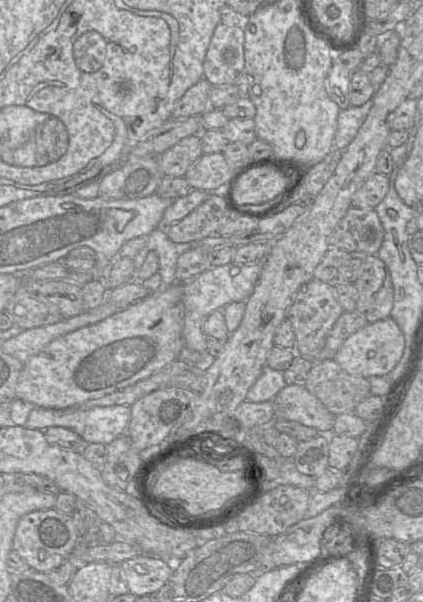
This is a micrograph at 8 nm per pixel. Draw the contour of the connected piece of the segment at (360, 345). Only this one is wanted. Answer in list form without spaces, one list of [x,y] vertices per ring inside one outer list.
[[[391,318],[368,323],[365,327],[349,336],[334,356],[340,367],[351,375],[365,378],[383,376],[394,369],[403,357],[406,341],[402,330]]]

